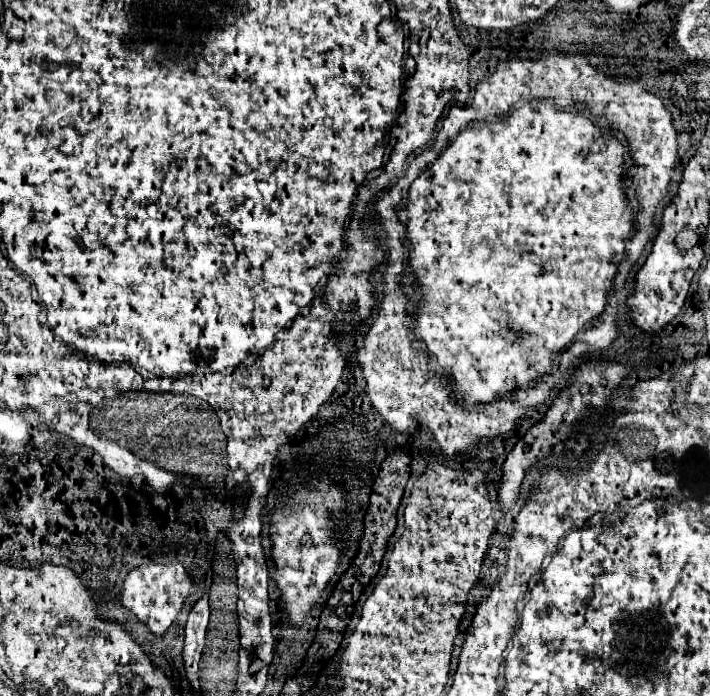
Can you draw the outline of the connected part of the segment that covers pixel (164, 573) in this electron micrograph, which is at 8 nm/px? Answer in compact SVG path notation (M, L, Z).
M173 561L169 565L143 565L137 567L137 571L131 571L121 587L121 605L127 607L129 611L133 611L133 615L147 625L147 629L155 635L163 635L173 621L177 619L185 597L189 595L193 581L189 577L189 573L185 571L185 567L179 561Z

